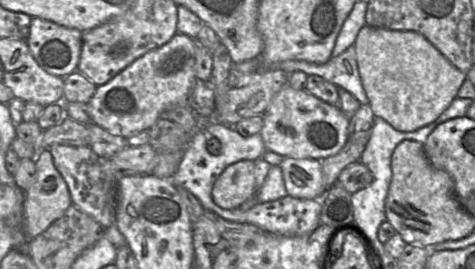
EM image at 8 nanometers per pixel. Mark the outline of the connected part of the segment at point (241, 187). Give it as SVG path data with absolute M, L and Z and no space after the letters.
M241 160L226 167L216 179L212 200L222 209L238 209L254 196L254 186L254 161Z

